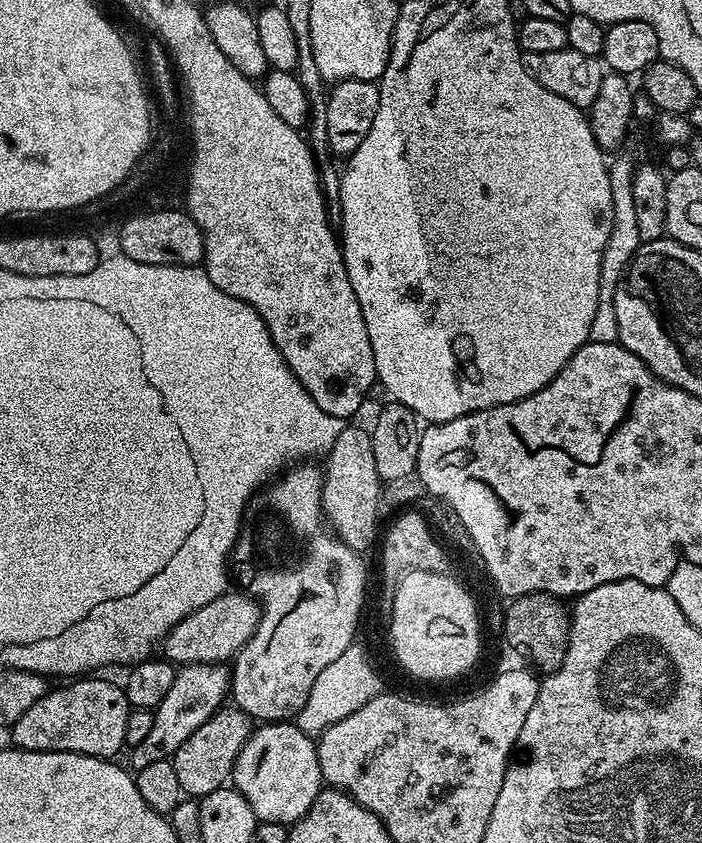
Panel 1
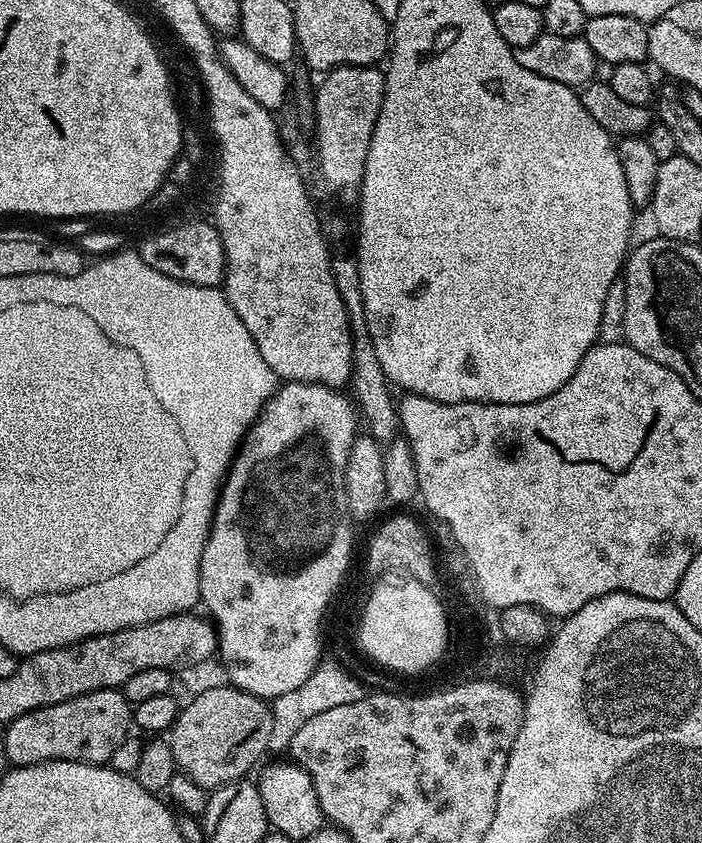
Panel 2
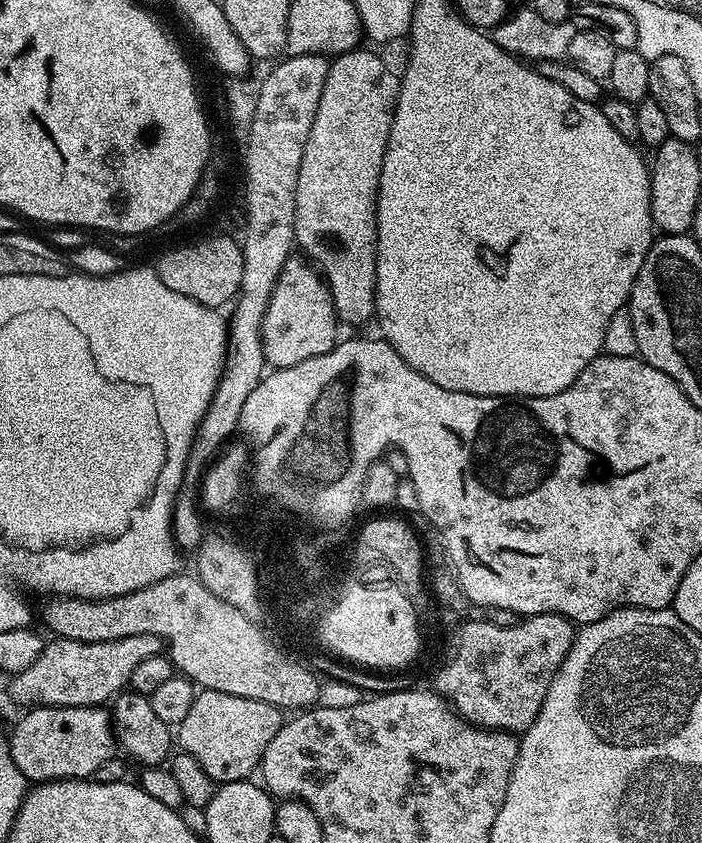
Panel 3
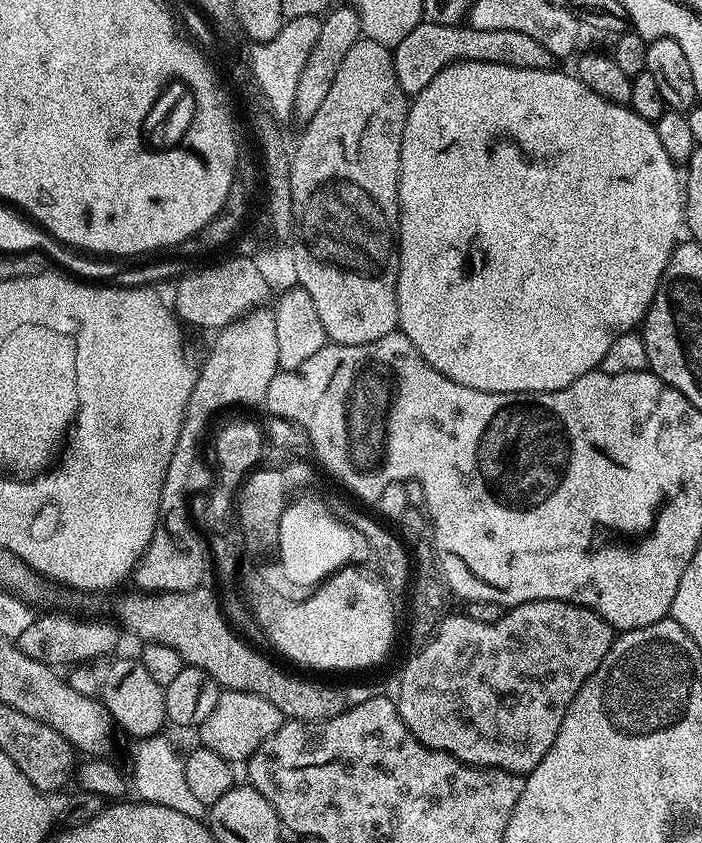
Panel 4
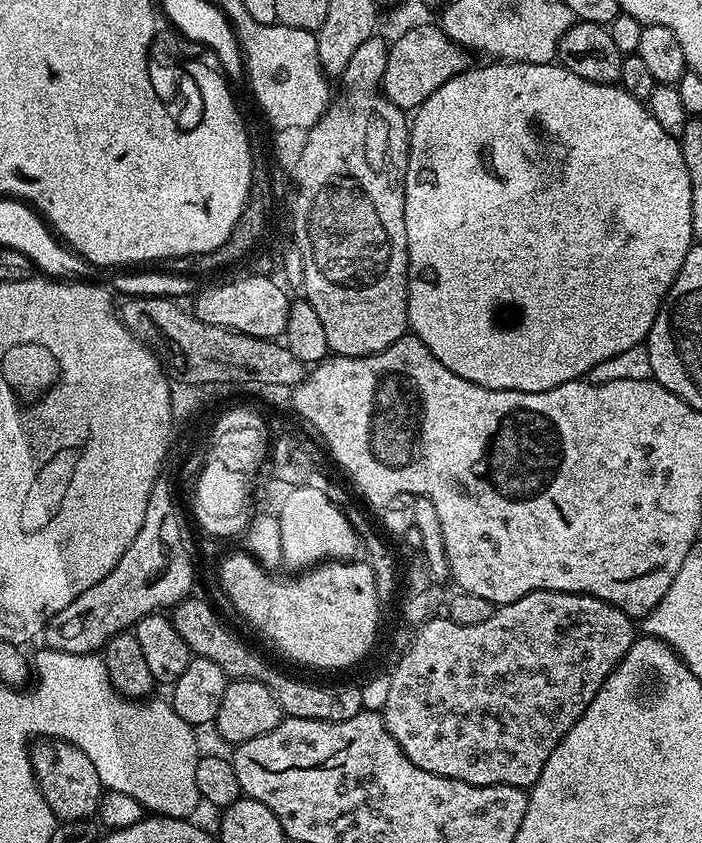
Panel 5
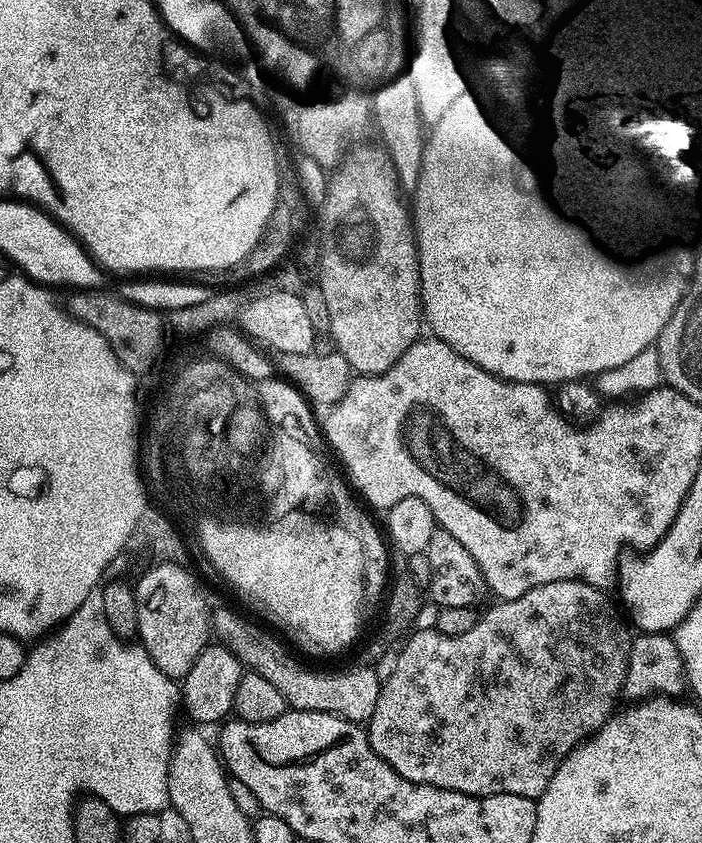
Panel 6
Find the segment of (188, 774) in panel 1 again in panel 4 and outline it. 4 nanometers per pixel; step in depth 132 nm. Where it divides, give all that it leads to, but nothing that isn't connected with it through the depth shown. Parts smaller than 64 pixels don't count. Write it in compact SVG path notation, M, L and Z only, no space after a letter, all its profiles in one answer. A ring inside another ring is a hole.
M224 690L221 691L218 702L214 702L214 710L210 710L210 714L206 714L206 718L200 723L199 743L214 750L214 754L218 754L223 760L246 762L256 753L258 746L262 746L262 742L266 742L266 738L270 738L270 734L277 732L284 723L286 718L282 710L274 706L274 702L266 702L266 698L258 694Z

